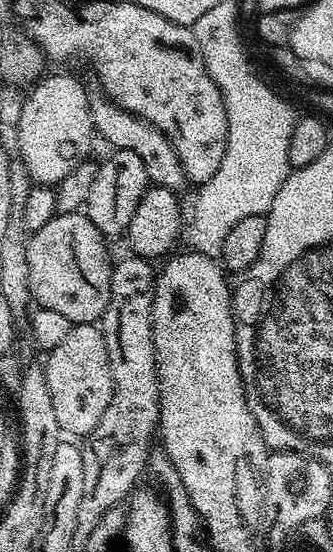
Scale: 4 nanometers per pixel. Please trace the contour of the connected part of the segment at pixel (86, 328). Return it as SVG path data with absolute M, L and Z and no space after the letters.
M71 324L68 336L60 342L55 349L45 354L44 368L46 370L46 382L48 383L48 395L52 395L52 408L56 411L56 423L62 428L63 434L74 439L85 438L87 433L100 423L108 403L112 403L112 367L108 363L108 347L104 343L104 335L97 324L88 325Z

